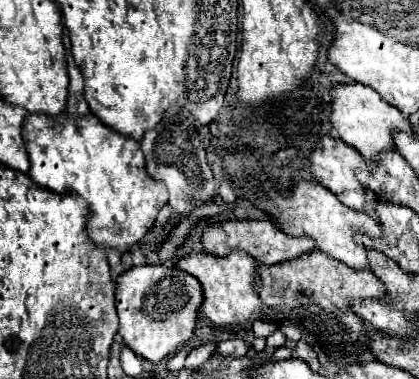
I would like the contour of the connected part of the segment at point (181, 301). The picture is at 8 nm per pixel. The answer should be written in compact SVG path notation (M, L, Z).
M140 265L130 267L116 279L116 311L120 317L118 333L126 347L152 363L174 355L182 345L190 343L200 305L202 287L198 279L176 267Z

